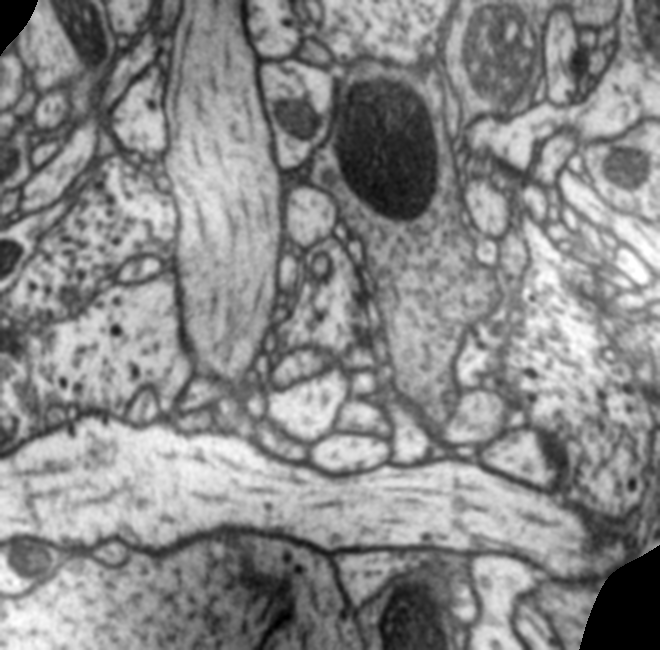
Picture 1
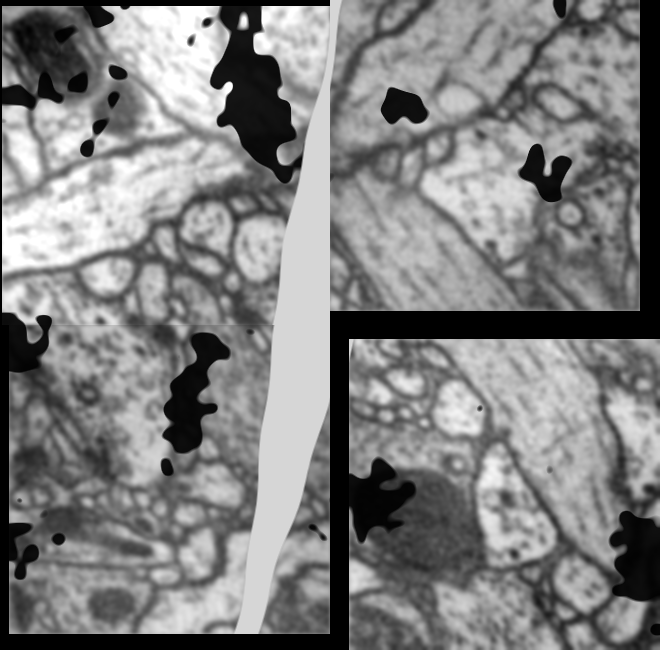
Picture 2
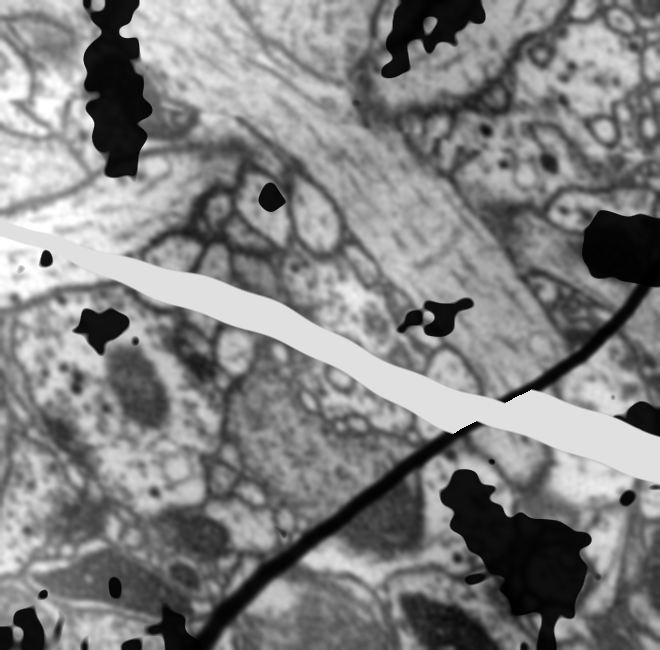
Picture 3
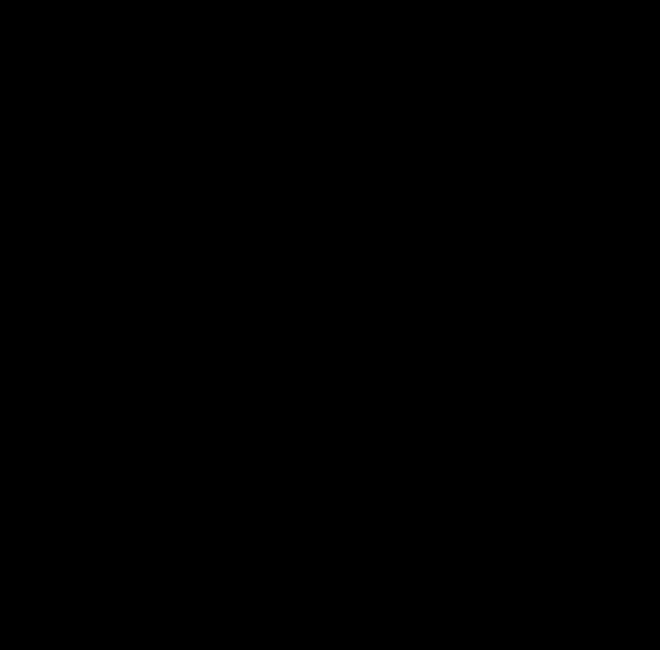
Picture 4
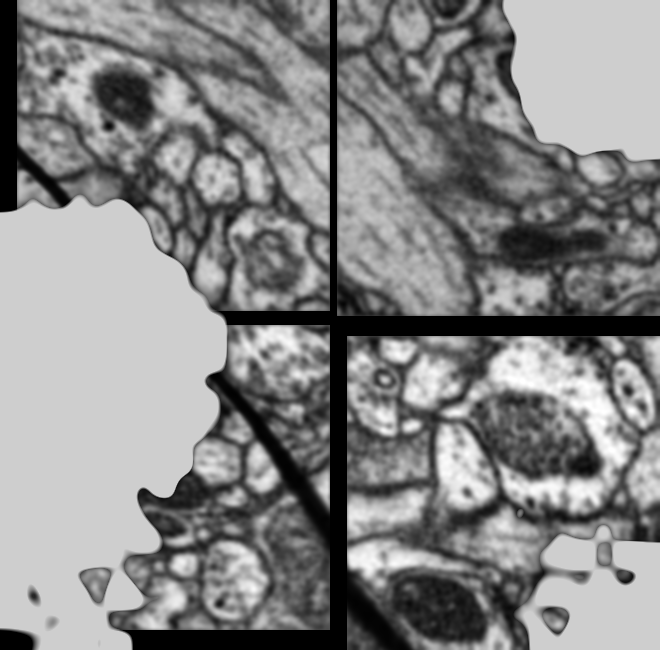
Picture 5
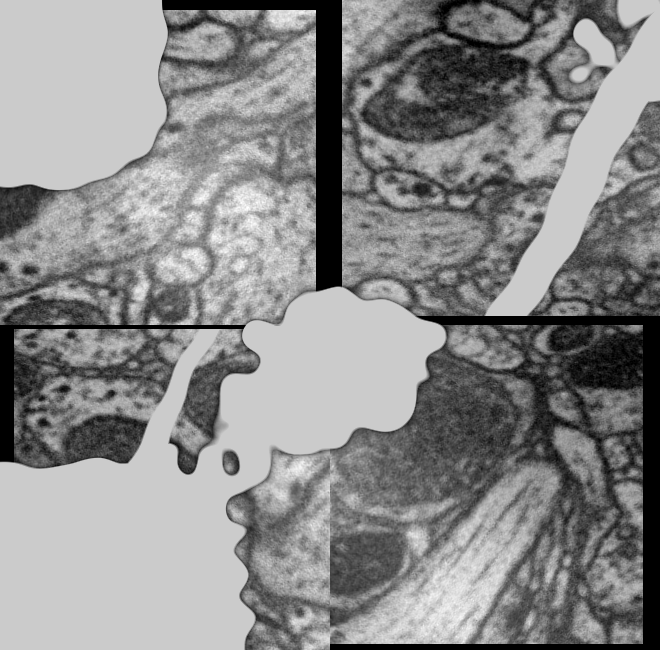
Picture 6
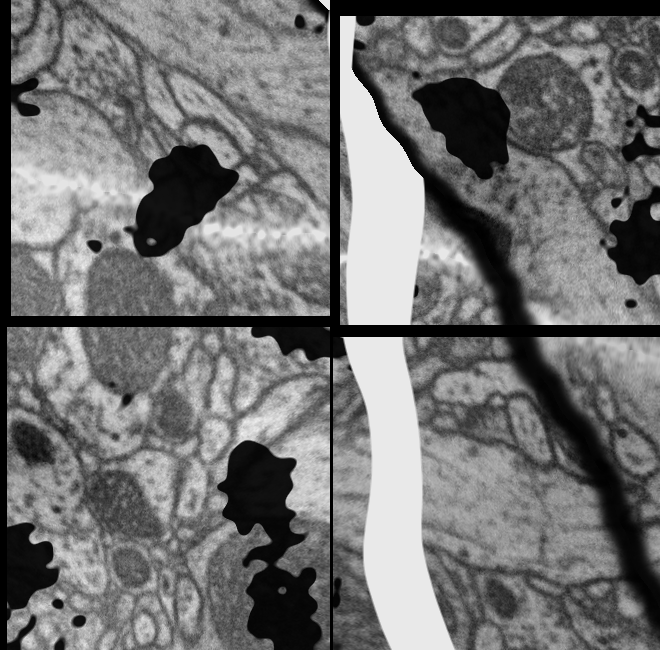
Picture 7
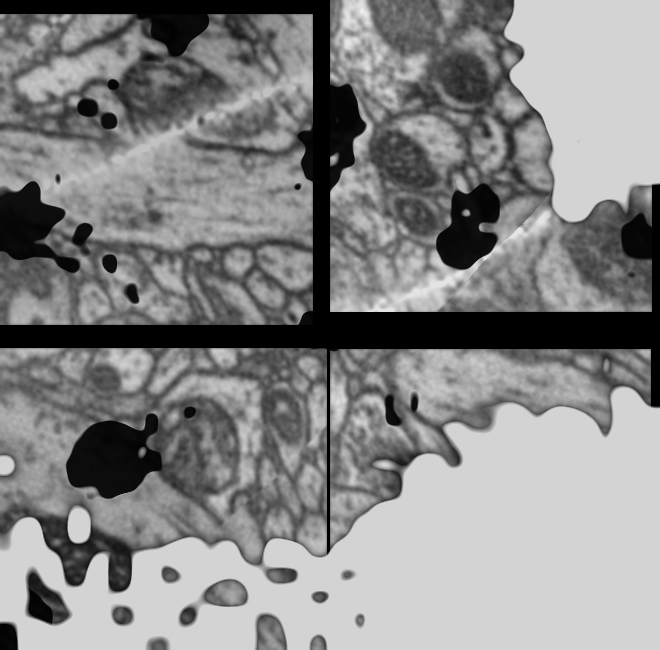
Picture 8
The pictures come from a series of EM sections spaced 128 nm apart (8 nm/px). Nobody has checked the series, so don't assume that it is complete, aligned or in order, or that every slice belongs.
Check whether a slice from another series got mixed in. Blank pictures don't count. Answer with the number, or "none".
none

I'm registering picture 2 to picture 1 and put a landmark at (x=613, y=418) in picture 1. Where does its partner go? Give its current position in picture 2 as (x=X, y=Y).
(x=56, y=332)

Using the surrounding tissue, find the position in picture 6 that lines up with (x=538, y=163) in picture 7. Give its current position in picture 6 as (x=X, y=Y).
(x=7, y=299)

